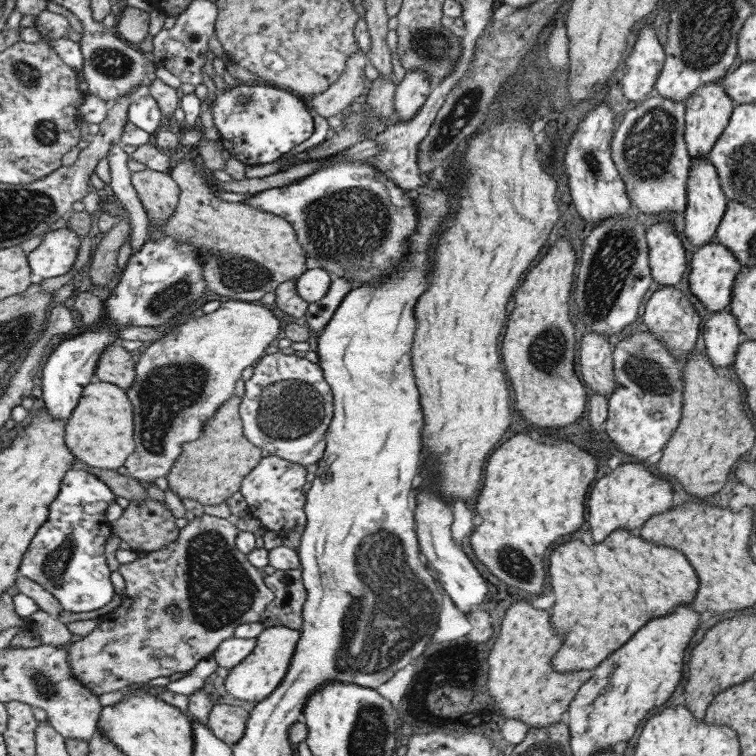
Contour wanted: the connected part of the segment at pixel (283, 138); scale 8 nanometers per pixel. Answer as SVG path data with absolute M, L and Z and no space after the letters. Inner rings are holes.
M242 83L229 87L215 95L210 103L210 114L222 148L246 166L273 162L296 144L307 140L313 130L312 117L300 96L267 84ZM237 96L247 99L237 103Z

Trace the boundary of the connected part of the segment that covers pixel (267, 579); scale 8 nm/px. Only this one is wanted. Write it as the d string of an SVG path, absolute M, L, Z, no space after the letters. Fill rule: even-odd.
M299 568L295 570L274 570L262 578L265 586L274 594L273 600L260 614L259 622L264 626L286 626L299 629L302 619L302 604L306 590Z

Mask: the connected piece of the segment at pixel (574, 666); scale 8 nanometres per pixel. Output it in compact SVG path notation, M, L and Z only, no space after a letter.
M614 530L605 540L590 545L591 548L585 546L579 540L563 543L551 551L548 560L549 582L555 594L555 604L551 608L549 620L553 622L553 630L557 634L563 634L559 652L550 658L553 671L559 673L569 673L569 670L591 671L596 668L603 658L623 646L645 622L655 616L671 614L681 604L690 604L698 587L696 571L679 552L653 546L652 542L646 542L645 538L629 530Z

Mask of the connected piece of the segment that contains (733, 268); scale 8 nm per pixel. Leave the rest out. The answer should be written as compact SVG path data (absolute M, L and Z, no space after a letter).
M713 238L707 245L701 246L689 260L688 291L703 304L707 312L719 312L729 304L732 284L740 268L733 253L727 251L719 242L714 242Z

